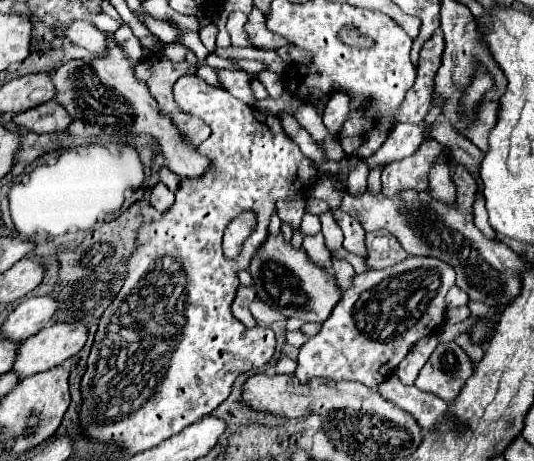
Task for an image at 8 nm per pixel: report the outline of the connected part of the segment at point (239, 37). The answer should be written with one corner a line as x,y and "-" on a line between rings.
242,16
242,22
236,22
236,26
226,26
226,30
232,38
232,44
236,44
236,46
248,46
244,24
246,24
246,16

